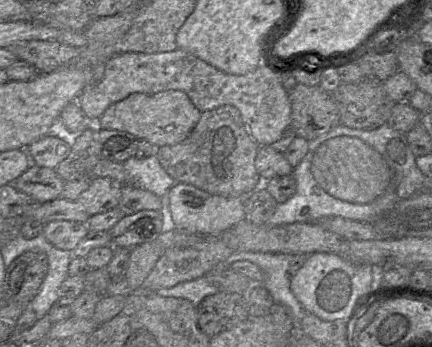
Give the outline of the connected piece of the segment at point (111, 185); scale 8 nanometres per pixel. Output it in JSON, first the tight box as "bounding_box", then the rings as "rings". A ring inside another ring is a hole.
{"bounding_box":[76,176,123,216],"rings":[[[94,176],[89,187],[79,195],[76,201],[85,208],[90,216],[103,213],[118,206],[122,195],[122,187],[123,184],[109,177]]]}

